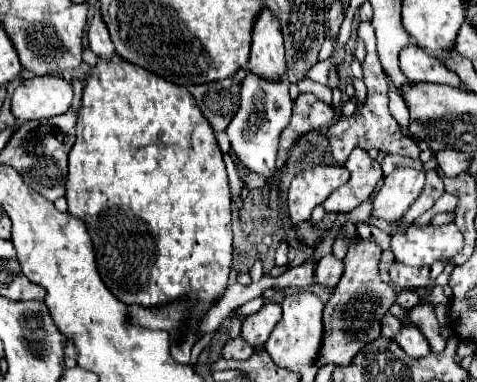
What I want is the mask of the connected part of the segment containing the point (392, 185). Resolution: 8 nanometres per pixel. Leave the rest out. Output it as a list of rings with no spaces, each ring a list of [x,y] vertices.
[[[396,168],[384,178],[376,200],[372,202],[372,220],[402,222],[404,214],[410,210],[414,200],[422,194],[424,172],[412,168]]]

